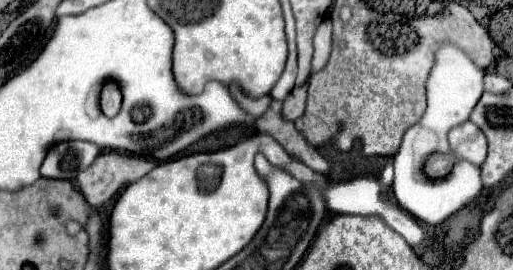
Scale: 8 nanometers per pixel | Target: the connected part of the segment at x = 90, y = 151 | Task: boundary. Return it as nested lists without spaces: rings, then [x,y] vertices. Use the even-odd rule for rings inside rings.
[[[63,141],[55,145],[41,167],[41,175],[49,179],[69,179],[73,181],[77,173],[87,169],[99,155],[99,147],[87,141]]]

